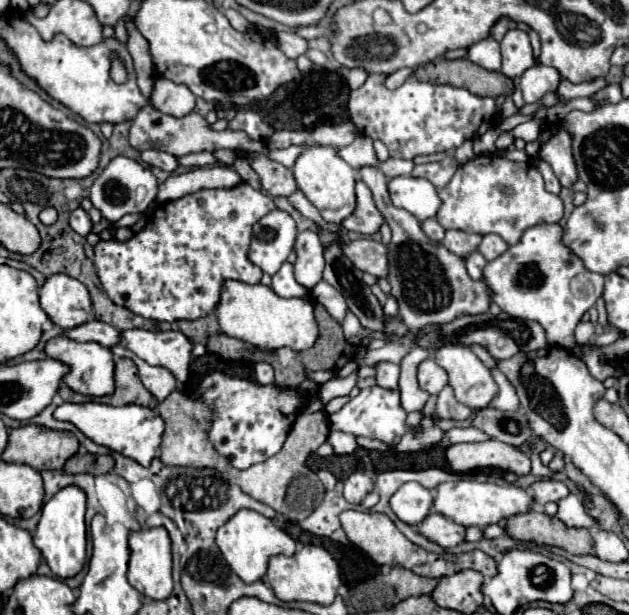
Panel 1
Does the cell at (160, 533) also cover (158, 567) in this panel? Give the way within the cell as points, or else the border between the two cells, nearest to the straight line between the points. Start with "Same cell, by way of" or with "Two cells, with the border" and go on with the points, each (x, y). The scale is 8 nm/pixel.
Same cell, by way of (160, 565)

